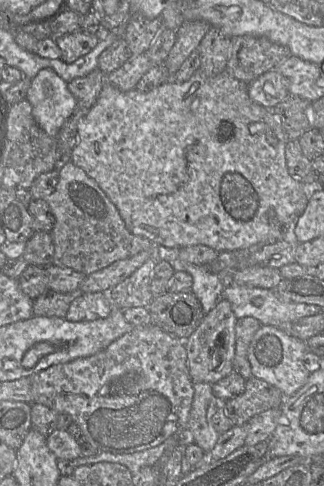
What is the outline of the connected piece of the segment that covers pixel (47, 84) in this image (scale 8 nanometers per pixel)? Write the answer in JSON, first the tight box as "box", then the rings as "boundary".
{"box":[26,69,76,138],"boundary":[[[51,69],[40,70],[32,79],[26,99],[32,106],[32,115],[36,123],[52,138],[56,138],[59,130],[76,107],[76,99],[69,91],[68,83]]]}

